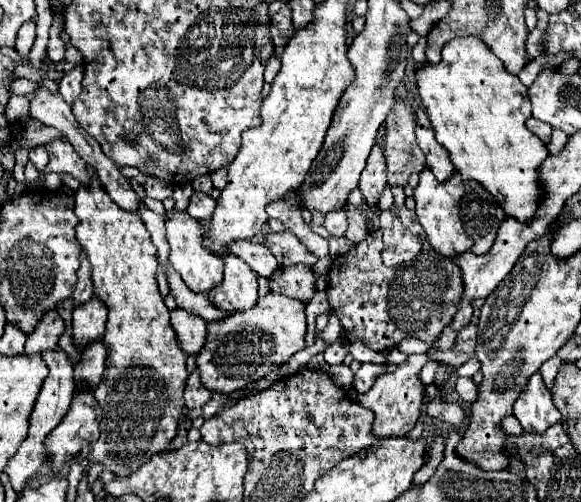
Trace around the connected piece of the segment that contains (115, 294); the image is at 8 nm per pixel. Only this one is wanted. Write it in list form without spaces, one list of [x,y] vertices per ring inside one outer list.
[[[92,176],[92,184],[88,188],[80,186],[74,194],[76,200],[76,216],[80,218],[76,226],[76,240],[88,254],[92,262],[92,284],[96,286],[96,298],[108,308],[108,322],[104,334],[104,346],[108,352],[106,372],[100,386],[94,390],[94,398],[102,410],[100,422],[100,438],[88,448],[82,450],[80,456],[92,464],[102,464],[104,470],[110,470],[114,476],[126,476],[136,472],[150,456],[168,450],[170,440],[178,430],[178,416],[184,408],[182,394],[188,380],[186,372],[186,354],[180,350],[176,342],[176,332],[170,324],[170,310],[164,304],[162,294],[156,284],[156,246],[150,240],[150,232],[146,230],[140,216],[118,208],[102,188],[96,176]]]

